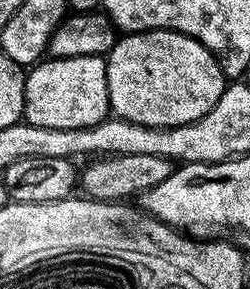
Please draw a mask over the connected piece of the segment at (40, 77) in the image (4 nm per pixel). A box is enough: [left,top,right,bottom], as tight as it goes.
[25,56,110,129]

